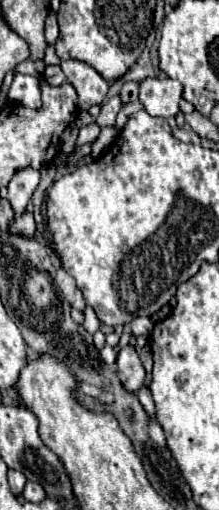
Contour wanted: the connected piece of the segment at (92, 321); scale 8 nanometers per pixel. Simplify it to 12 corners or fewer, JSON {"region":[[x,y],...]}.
{"region":[[86,305],[84,315],[84,329],[88,333],[96,333],[100,327],[98,315],[94,309]]}

